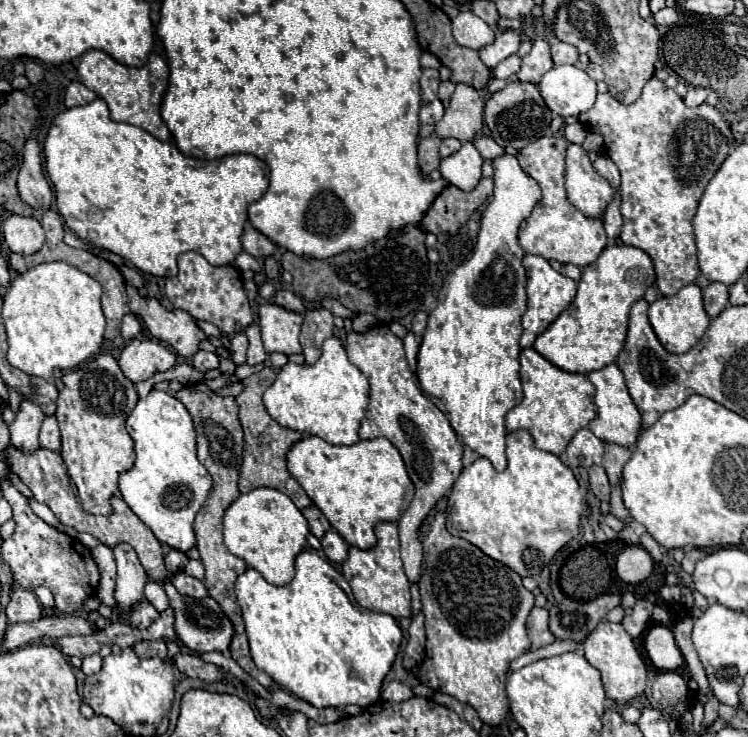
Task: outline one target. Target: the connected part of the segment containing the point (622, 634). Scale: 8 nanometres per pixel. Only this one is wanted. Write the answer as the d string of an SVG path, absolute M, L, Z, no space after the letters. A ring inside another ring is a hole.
M599 622L599 626L585 638L583 642L585 660L601 672L601 680L605 686L605 692L615 702L629 702L635 696L643 694L647 684L647 665L639 652L633 646L631 636L623 630L621 624L611 622Z

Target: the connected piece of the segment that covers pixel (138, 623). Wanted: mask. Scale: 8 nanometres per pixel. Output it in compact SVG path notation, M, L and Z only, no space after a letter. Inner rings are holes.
M141 600L129 610L129 624L139 630L147 630L157 618L159 618L159 612L149 600Z

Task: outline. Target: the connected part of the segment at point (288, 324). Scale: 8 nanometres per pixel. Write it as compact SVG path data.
M263 304L259 308L259 326L265 350L283 352L283 354L301 354L299 328L303 316L291 310L285 310L277 304Z

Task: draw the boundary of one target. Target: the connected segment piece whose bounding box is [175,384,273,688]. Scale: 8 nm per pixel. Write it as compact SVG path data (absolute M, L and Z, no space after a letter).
M191 384L181 388L175 398L179 398L179 402L183 402L183 406L187 406L193 424L195 424L195 432L197 432L197 456L199 462L209 470L209 474L213 476L213 488L209 492L209 498L205 500L203 508L197 512L195 516L195 536L197 536L197 550L201 554L201 562L205 566L205 586L209 590L209 594L219 602L219 606L223 608L223 612L231 618L233 628L235 628L235 636L231 642L231 656L233 660L247 672L251 674L261 686L269 688L273 684L273 680L259 670L249 654L249 644L247 644L247 636L245 636L245 626L243 626L243 618L241 618L241 610L237 604L237 596L235 596L235 580L239 574L243 574L247 570L245 560L233 556L225 542L223 542L223 534L221 534L221 522L223 522L223 512L227 510L227 506L239 498L239 488L237 488L237 480L239 480L239 466L241 466L241 452L243 452L243 430L241 424L237 420L237 402L235 398L221 398L215 396L213 390L209 390L205 384Z

